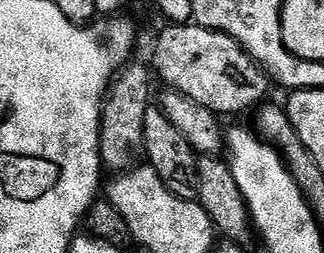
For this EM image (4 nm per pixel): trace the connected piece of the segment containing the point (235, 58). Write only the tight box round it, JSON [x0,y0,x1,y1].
[154,24,271,116]

